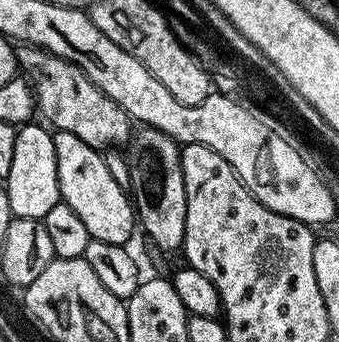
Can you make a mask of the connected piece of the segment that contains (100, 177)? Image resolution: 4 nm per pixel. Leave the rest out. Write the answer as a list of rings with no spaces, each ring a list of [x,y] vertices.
[[[54,131],[56,145],[56,177],[61,202],[68,205],[84,221],[91,239],[109,243],[129,244],[130,234],[136,231],[136,212],[131,196],[116,185],[115,178],[105,165],[104,154],[99,148],[84,145],[76,133]]]

